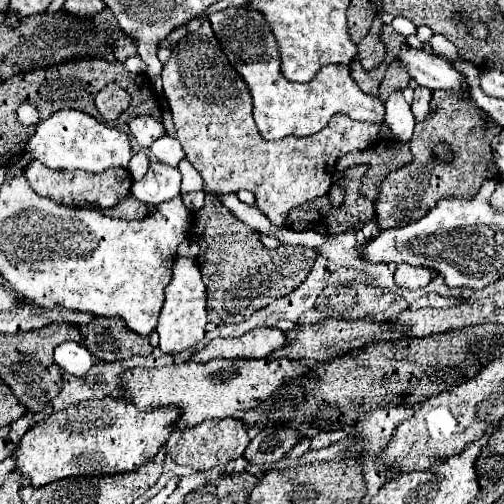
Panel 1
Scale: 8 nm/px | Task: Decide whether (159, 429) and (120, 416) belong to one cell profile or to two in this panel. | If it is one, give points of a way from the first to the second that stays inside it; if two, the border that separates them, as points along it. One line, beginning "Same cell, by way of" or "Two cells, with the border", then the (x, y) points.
Same cell, by way of (152, 430)

